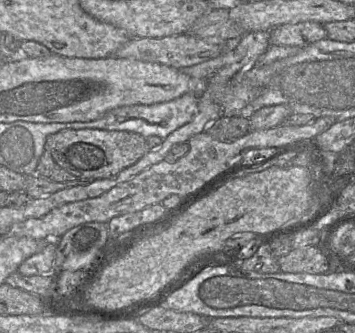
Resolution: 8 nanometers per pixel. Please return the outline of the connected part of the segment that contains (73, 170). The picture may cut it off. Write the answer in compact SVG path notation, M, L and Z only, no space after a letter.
M65 129L48 136L36 174L55 181L108 179L135 164L149 151L146 138L128 131Z

